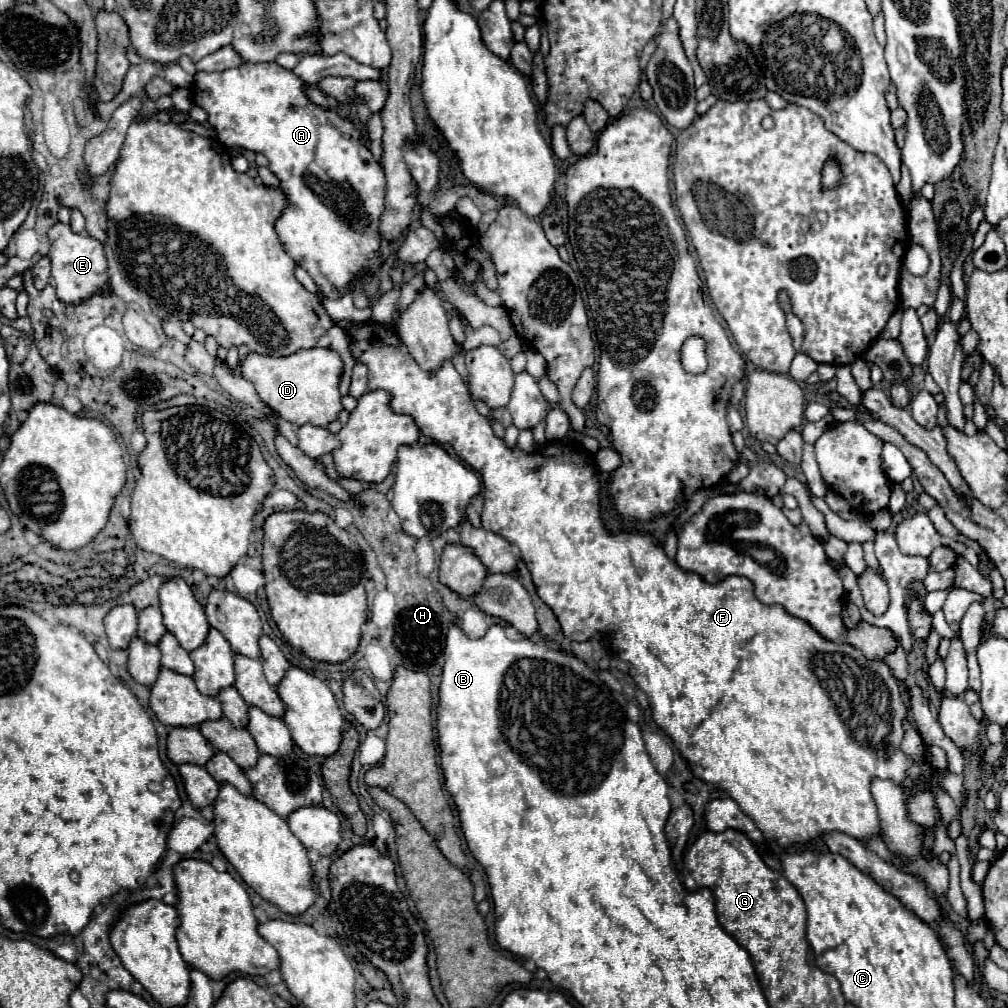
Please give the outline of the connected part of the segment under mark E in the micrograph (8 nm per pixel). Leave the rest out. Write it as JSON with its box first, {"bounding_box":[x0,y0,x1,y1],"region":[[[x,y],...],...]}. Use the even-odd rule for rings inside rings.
{"bounding_box":[49,224,107,302],"region":[[[53,224],[49,228],[49,242],[51,242],[51,278],[57,288],[57,296],[63,302],[79,302],[89,298],[95,292],[105,292],[107,282],[107,258],[103,252],[101,242],[87,234],[75,234],[69,224]]]}

